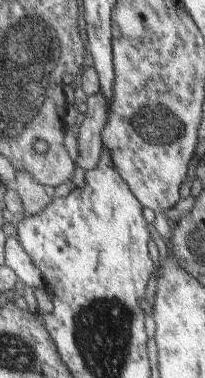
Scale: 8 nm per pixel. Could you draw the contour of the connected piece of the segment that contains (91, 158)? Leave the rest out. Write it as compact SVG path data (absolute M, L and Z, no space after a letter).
M101 92L87 98L86 113L79 125L76 137L79 153L76 164L84 172L93 169L97 165L102 152L100 135L108 116L107 105L106 97Z

